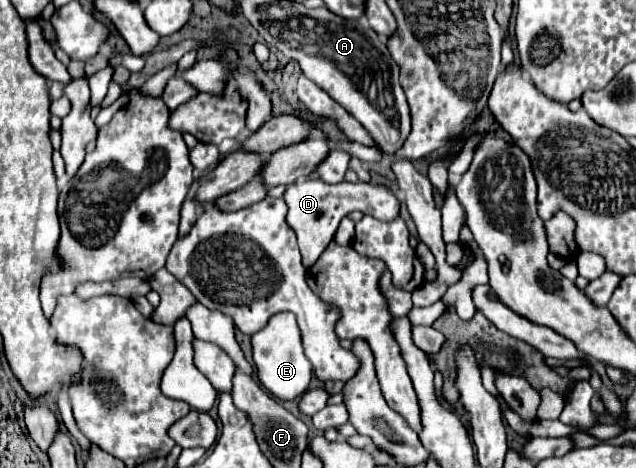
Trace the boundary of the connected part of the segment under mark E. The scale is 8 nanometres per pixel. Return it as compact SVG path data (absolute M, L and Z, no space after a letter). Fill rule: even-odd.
M276 313L264 329L252 335L252 351L254 365L258 371L260 383L276 397L276 399L298 399L312 381L312 365L304 355L300 343L300 329L296 325L296 317L290 313Z

